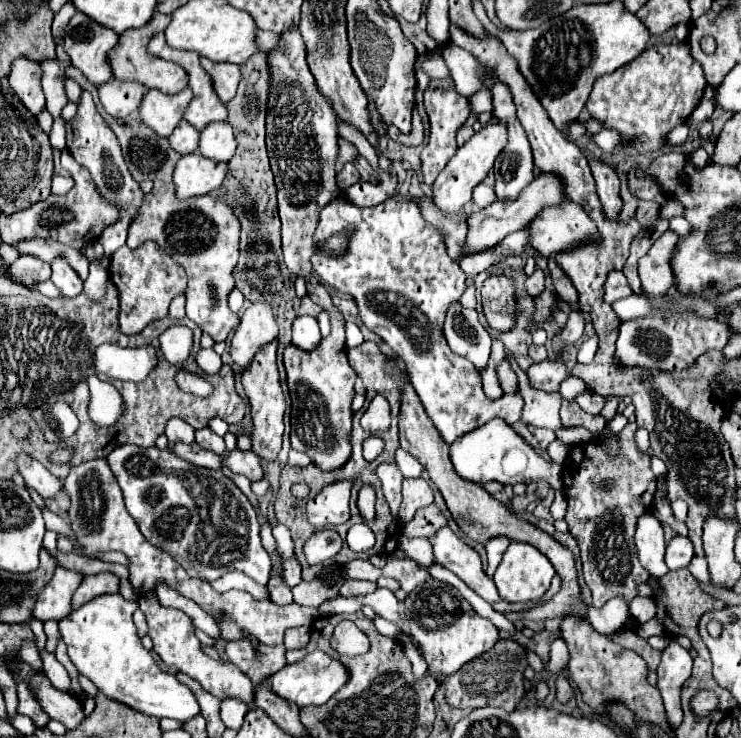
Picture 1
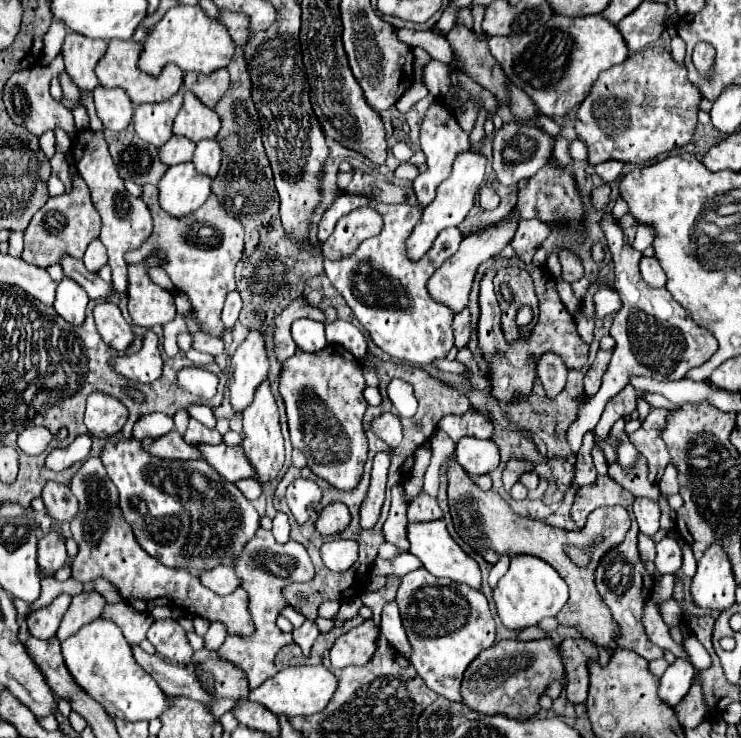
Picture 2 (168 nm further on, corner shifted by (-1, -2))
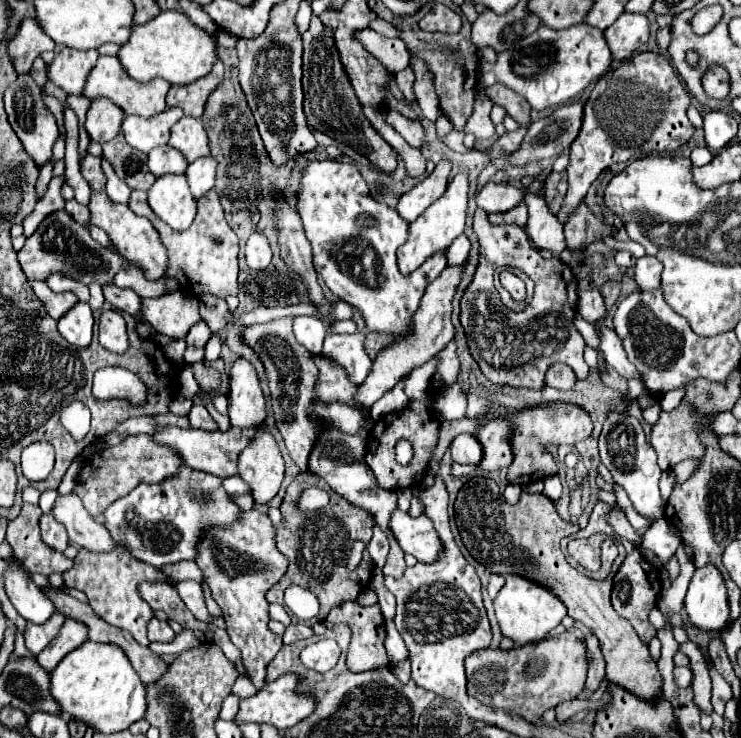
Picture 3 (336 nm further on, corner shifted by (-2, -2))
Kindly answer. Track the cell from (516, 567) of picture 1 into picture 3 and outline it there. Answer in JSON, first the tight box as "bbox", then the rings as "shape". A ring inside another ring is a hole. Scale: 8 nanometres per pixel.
{"bbox":[493,575,567,647],"shape":[[[507,575],[507,583],[495,597],[493,605],[495,605],[495,615],[499,621],[501,633],[509,637],[517,647],[539,643],[567,615],[567,609],[563,607],[563,603],[559,603],[559,599],[555,599],[555,595],[551,595],[551,591],[519,575]]]}

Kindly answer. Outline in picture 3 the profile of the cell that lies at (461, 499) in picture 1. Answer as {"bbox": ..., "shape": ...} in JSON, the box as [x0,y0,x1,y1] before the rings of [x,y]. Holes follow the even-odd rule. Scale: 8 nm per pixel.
{"bbox":[455,479,663,701],"shape":[[[473,479],[469,481],[457,495],[455,501],[455,521],[461,533],[461,539],[467,547],[467,551],[473,555],[473,559],[477,559],[479,563],[483,563],[491,573],[497,575],[521,575],[525,579],[533,579],[535,583],[539,583],[541,587],[547,587],[555,593],[555,597],[561,599],[561,603],[567,607],[569,617],[573,617],[575,621],[583,623],[585,627],[589,627],[593,631],[593,635],[597,635],[597,639],[601,641],[601,649],[603,649],[603,657],[607,661],[607,679],[609,683],[615,683],[619,687],[623,687],[625,691],[629,691],[631,695],[643,699],[643,701],[657,701],[663,697],[663,679],[661,673],[657,669],[657,663],[653,661],[647,643],[643,643],[635,629],[631,627],[631,623],[627,623],[627,619],[619,617],[615,613],[615,609],[611,607],[611,589],[613,589],[613,577],[607,577],[605,581],[595,581],[591,577],[585,577],[581,571],[577,571],[575,567],[569,567],[565,555],[561,553],[561,539],[575,533],[577,525],[567,523],[559,517],[555,505],[551,499],[547,499],[545,495],[533,495],[533,493],[521,493],[519,503],[517,505],[509,505],[505,501],[505,497],[501,495],[501,491],[497,491],[497,483],[491,479]]]}

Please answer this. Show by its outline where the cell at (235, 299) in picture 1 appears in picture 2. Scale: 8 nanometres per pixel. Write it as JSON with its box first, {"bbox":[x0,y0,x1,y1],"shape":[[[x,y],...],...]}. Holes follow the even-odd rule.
{"bbox":[222,291,242,329],"shape":[[[238,291],[228,293],[226,305],[224,305],[224,311],[222,311],[222,321],[224,321],[224,327],[226,329],[232,329],[234,327],[234,323],[238,321],[240,311],[242,311],[242,299],[240,299]]]}

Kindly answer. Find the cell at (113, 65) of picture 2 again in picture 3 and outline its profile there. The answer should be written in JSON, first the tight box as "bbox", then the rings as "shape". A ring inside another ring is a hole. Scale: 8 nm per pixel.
{"bbox":[83,57,169,117],"shape":[[[99,57],[97,65],[93,67],[93,71],[87,77],[87,83],[83,87],[83,97],[87,97],[89,101],[97,99],[97,97],[107,97],[111,99],[119,109],[123,109],[125,115],[141,115],[141,117],[153,117],[161,111],[167,109],[165,105],[165,95],[169,91],[169,83],[165,79],[155,79],[147,85],[143,83],[135,83],[131,81],[129,75],[125,75],[123,65],[119,63],[117,57]]]}

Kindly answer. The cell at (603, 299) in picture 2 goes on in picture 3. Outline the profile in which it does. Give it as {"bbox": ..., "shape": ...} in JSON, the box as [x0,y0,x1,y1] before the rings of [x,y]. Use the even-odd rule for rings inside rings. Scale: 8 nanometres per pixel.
{"bbox":[577,289,605,323],"shape":[[[581,289],[579,291],[579,301],[577,301],[577,311],[587,323],[595,323],[605,317],[605,299],[597,289]]]}

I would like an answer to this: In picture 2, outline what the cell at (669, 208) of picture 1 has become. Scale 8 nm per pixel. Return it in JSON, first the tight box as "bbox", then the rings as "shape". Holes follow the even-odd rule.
{"bbox":[632,225,656,251],"shape":[[[638,225],[638,233],[636,233],[632,247],[638,251],[644,251],[646,247],[650,247],[654,243],[654,237],[656,237],[656,231],[652,225]]]}

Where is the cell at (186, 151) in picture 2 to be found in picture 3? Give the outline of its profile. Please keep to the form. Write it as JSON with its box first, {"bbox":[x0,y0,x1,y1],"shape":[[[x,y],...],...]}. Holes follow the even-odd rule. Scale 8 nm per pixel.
{"bbox":[147,145,187,177],"shape":[[[163,145],[149,151],[147,167],[155,177],[163,177],[167,173],[185,173],[187,163],[183,163],[183,155],[179,155],[179,151],[169,145]]]}

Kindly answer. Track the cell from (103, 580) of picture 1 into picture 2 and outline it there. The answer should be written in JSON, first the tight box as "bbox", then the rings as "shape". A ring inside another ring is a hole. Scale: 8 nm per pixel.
{"bbox":[56,591,106,641],"shape":[[[82,591],[80,595],[76,595],[72,599],[70,609],[66,611],[66,615],[60,623],[56,637],[60,641],[64,641],[68,635],[74,635],[82,625],[94,621],[94,617],[100,617],[104,607],[106,607],[104,595],[100,595],[98,591]]]}

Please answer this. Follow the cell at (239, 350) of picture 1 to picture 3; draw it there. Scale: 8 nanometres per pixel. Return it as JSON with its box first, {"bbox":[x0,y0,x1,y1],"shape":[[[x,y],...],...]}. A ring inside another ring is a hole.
{"bbox":[229,359,265,429],"shape":[[[237,359],[229,371],[229,423],[233,429],[257,429],[265,419],[265,397],[255,367]]]}

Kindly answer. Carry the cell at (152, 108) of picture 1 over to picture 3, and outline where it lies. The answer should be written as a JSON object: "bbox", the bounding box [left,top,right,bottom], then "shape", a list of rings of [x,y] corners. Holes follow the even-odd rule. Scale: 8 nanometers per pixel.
{"bbox":[121,109,183,153],"shape":[[[165,109],[163,113],[153,115],[149,119],[127,115],[121,129],[127,145],[135,147],[137,151],[149,153],[153,147],[169,143],[169,131],[181,117],[183,117],[183,111],[179,109]]]}

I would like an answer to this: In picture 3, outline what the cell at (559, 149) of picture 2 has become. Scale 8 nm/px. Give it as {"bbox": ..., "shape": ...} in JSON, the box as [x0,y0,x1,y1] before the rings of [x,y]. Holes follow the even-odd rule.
{"bbox":[525,193,565,257],"shape":[[[527,193],[525,205],[529,209],[529,221],[525,231],[529,231],[529,239],[537,251],[551,249],[555,257],[561,255],[565,249],[565,235],[563,223],[549,211],[543,197]]]}

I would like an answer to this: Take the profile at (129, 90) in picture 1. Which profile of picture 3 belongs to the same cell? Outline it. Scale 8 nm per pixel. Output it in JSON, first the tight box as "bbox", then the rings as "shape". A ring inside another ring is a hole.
{"bbox":[85,99,125,143],"shape":[[[95,99],[87,111],[85,131],[91,141],[107,143],[119,135],[123,117],[125,115],[119,111],[119,107],[115,107],[115,103],[109,99]]]}

